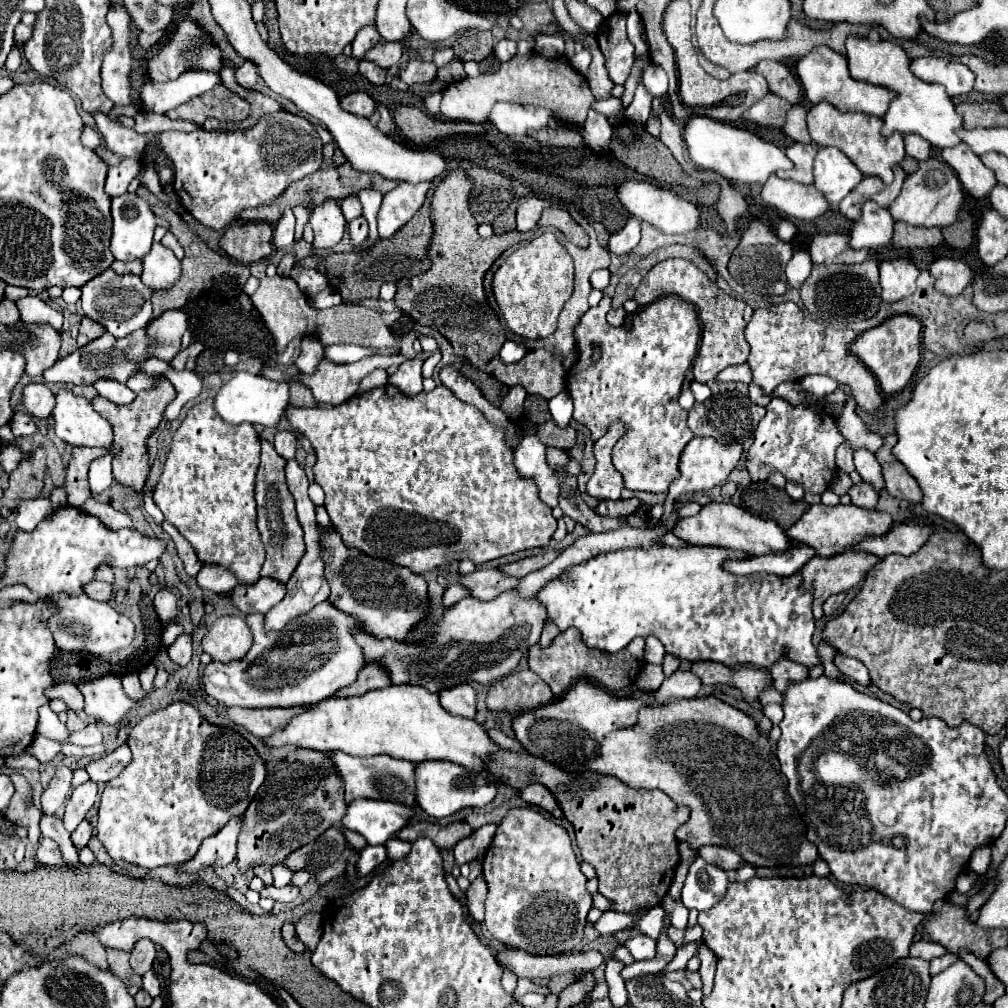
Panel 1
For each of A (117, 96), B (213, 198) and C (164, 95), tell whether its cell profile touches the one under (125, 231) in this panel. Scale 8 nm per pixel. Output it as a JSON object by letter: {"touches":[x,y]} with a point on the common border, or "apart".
{"A":"apart","B":"apart","C":"apart"}

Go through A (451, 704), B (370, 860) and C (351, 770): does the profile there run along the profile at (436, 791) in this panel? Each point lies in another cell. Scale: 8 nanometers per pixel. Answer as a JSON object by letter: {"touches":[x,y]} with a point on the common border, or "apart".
{"A":"apart","B":"apart","C":{"touches":[414,785]}}

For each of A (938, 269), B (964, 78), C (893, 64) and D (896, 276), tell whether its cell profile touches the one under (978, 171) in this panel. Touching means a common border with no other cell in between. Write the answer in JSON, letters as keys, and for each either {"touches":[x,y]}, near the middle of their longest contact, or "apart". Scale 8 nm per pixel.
{"A":"apart","B":"apart","C":{"touches":[951,147]},"D":"apart"}

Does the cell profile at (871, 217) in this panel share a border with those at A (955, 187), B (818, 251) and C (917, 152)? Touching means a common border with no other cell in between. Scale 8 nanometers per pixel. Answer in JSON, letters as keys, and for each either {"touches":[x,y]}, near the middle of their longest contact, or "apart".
{"A":{"touches":[891,214]},"B":{"touches":[854,247]},"C":"apart"}

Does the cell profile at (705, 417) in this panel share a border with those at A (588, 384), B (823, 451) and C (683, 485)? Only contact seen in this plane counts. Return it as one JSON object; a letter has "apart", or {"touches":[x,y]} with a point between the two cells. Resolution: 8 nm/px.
{"A":{"touches":[688,425]},"B":{"touches":[760,421]},"C":{"touches":[718,441]}}

